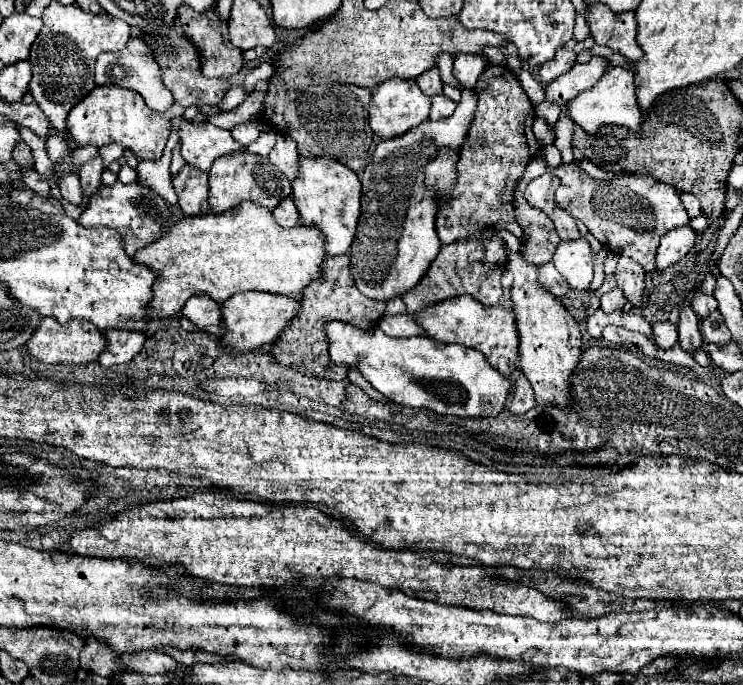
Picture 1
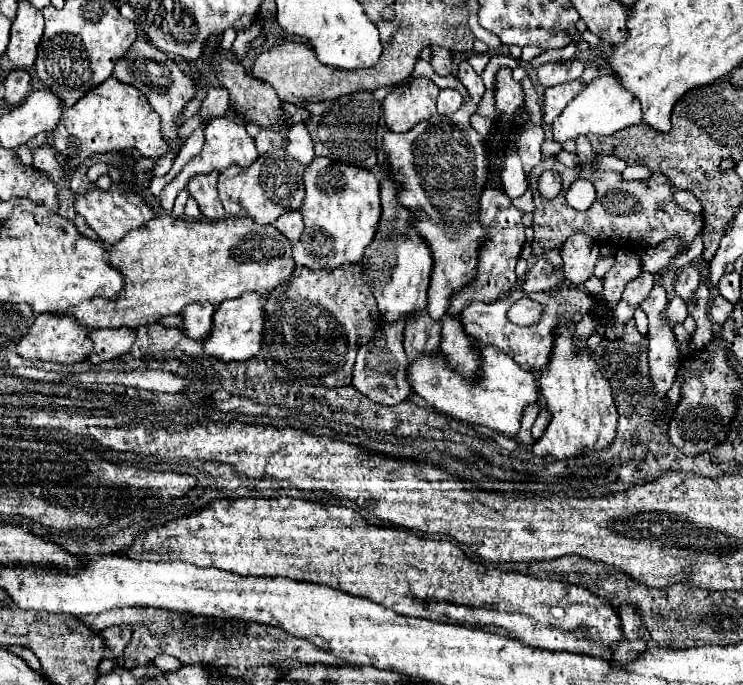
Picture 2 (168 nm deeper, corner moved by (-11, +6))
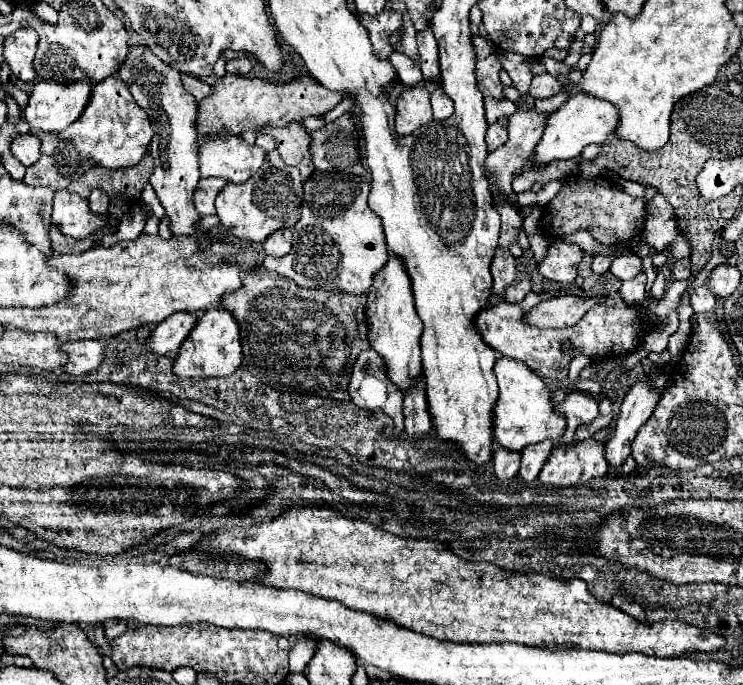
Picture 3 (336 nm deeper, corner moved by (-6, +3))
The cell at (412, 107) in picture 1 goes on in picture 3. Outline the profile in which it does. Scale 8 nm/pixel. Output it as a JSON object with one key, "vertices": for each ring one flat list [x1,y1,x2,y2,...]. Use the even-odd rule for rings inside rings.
{"vertices":[[423,85,409,87,399,93,395,101,395,131,397,135,409,135,419,125,425,125,433,119,431,103,429,103,429,91]]}

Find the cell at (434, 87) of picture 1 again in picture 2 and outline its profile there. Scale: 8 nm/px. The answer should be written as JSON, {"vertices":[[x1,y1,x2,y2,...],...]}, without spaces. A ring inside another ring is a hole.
{"vertices":[[434,46,432,48,432,60,430,64,434,66,436,74,440,76,448,76,452,72,452,52,442,48,442,46]]}

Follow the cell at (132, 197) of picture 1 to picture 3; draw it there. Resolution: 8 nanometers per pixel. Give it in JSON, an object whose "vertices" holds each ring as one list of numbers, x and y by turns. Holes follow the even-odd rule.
{"vertices":[[67,189,57,191,53,199,53,223,61,227,65,235,75,239,87,239,93,233,99,233,109,225,109,215,97,215,89,209,89,201,69,193]]}

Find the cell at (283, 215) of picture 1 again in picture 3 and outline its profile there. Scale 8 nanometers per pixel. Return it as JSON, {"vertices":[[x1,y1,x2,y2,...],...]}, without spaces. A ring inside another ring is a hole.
{"vertices":[[279,229,273,235,269,235,269,239,263,243,263,251,267,255,275,255,275,257,283,257,289,253,293,243,293,233,291,229]]}

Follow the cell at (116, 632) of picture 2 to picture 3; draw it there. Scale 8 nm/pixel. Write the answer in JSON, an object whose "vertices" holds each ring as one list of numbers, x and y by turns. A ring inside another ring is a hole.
{"vertices":[[107,621,103,624,103,627,105,627,105,635,107,635,109,641,117,639,117,637,126,631,127,625,122,622,124,621]]}

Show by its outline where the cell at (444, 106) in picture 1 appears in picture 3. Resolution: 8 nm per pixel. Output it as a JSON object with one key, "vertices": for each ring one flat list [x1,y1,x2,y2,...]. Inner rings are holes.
{"vertices":[[441,87,431,93,431,105,433,105,433,117,437,121,451,117,453,109,455,109,455,105,451,103,451,97,445,91,441,91]]}

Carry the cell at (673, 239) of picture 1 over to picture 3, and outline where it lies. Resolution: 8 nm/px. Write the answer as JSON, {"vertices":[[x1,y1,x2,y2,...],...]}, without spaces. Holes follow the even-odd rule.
{"vertices":[[625,253,625,255,619,255,615,257,615,261,611,263,611,271,617,279,625,281,625,279,633,279,637,277,641,271,643,271,643,265,641,265,641,257,635,255,635,253]]}

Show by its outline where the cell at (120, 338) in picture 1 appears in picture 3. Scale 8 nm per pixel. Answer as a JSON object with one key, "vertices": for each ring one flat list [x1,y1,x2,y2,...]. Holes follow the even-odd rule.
{"vertices":[[79,339,71,343,63,343,63,351,69,355,65,371,71,375,85,375,103,363,103,343,101,339]]}

